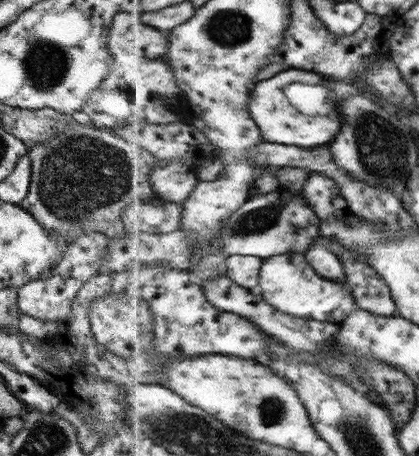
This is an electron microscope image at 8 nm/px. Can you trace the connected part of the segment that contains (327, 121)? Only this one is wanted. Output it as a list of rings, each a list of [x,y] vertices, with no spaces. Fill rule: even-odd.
[[[290,67],[287,70],[283,70],[283,73],[276,73],[274,76],[261,80],[255,85],[255,89],[252,91],[253,97],[251,97],[251,115],[257,121],[258,126],[261,127],[265,142],[299,145],[299,147],[317,147],[319,145],[327,145],[327,143],[333,141],[333,137],[342,130],[343,115],[337,109],[334,109],[335,113],[331,113],[329,117],[309,117],[309,115],[303,115],[289,103],[289,99],[285,97],[286,93],[283,91],[285,87],[292,83],[327,85],[329,84],[327,78],[327,76],[319,72]]]

